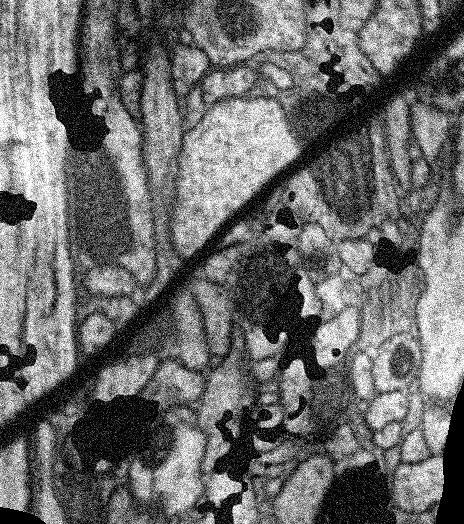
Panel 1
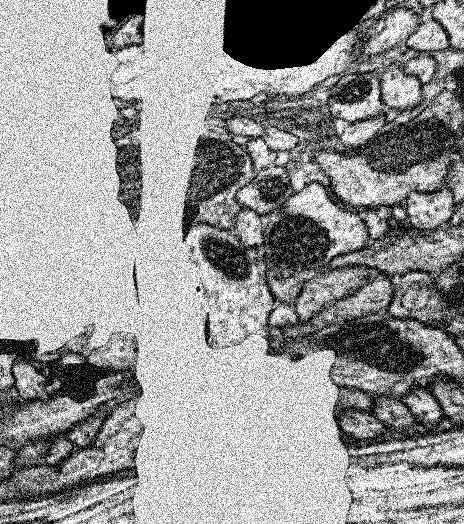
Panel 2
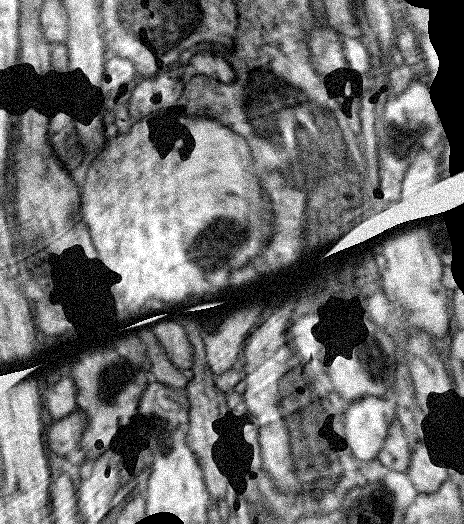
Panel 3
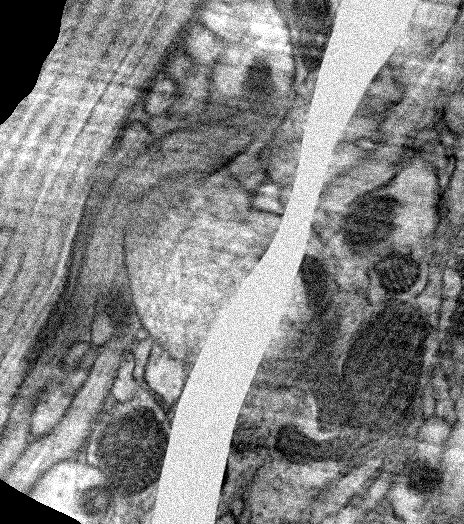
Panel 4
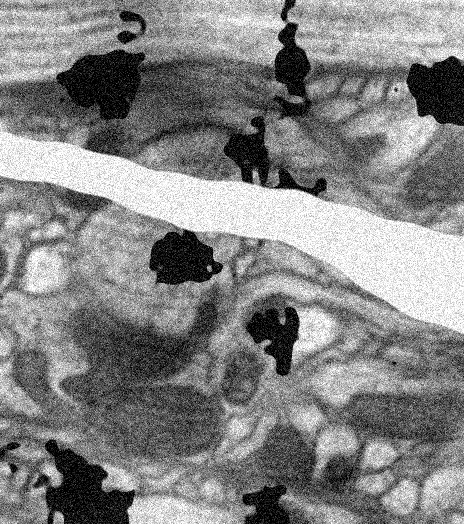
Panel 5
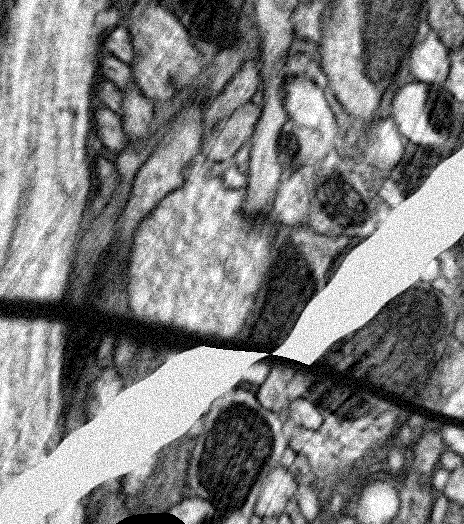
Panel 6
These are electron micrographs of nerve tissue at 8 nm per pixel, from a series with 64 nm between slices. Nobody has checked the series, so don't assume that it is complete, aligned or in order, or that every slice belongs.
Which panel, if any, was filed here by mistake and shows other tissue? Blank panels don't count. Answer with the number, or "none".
none

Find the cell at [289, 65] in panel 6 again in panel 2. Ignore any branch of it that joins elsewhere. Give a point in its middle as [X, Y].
[378, 228]

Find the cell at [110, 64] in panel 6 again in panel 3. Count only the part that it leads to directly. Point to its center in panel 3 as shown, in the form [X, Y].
[61, 399]

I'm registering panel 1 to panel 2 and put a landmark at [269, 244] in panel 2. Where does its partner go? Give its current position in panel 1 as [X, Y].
[262, 256]

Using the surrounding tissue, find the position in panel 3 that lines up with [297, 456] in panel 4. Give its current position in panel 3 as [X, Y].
[278, 76]

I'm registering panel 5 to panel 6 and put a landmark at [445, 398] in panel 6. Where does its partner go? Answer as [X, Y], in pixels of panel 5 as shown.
[118, 462]

